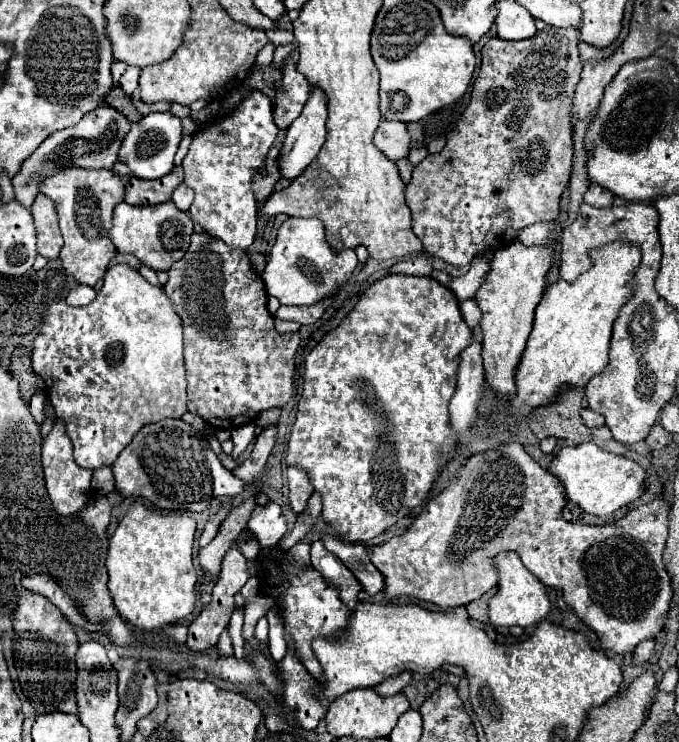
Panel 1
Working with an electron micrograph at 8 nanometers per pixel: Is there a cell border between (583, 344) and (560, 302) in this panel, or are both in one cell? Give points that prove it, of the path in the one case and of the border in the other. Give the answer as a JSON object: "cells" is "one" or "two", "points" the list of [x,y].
{"cells":"one","points":[[574,323]]}

